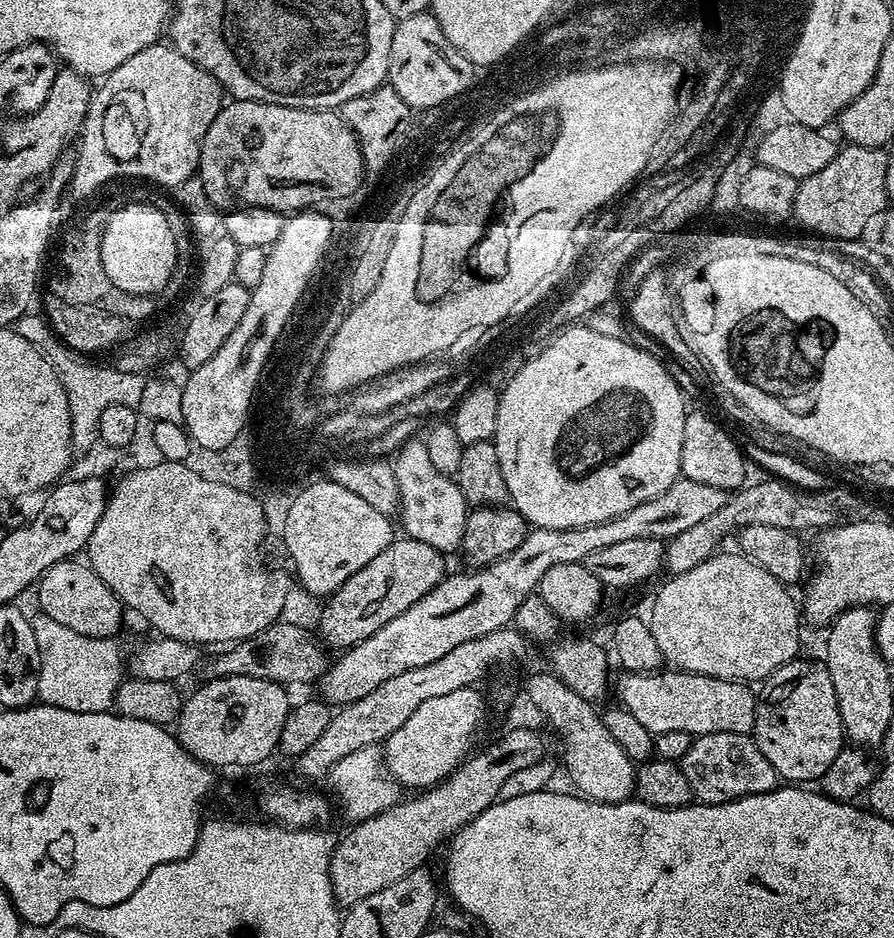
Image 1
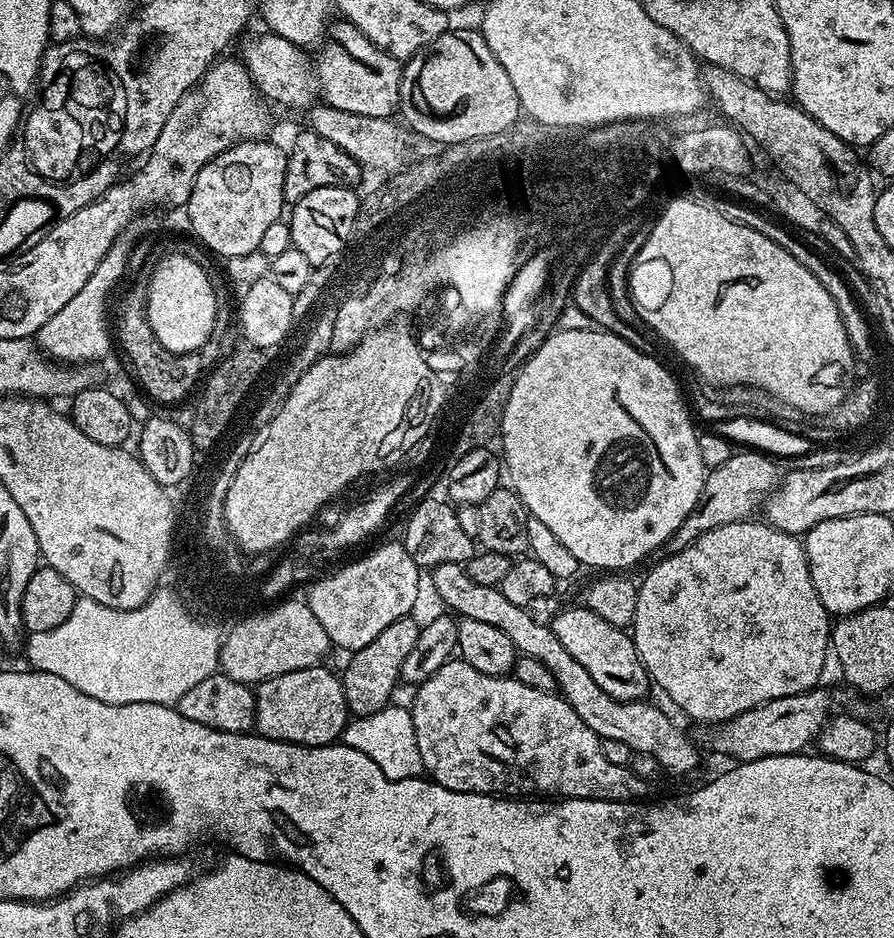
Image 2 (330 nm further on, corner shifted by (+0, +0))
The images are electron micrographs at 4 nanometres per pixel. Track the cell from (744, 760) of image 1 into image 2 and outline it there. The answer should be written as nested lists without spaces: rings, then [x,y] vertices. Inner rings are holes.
[[[446,562],[431,569],[432,588],[440,595],[440,600],[445,604],[449,613],[460,618],[474,618],[474,622],[490,622],[497,630],[502,630],[510,642],[514,642],[517,653],[530,658],[538,658],[554,674],[559,695],[590,730],[601,740],[613,739],[626,742],[633,753],[645,752],[650,758],[655,758],[660,763],[665,773],[673,772],[676,776],[684,776],[692,772],[700,764],[701,749],[695,739],[684,732],[659,708],[656,704],[648,704],[643,700],[615,700],[590,678],[590,673],[583,668],[576,659],[566,651],[566,646],[558,642],[547,623],[535,620],[531,611],[522,606],[514,606],[514,602],[506,599],[506,594],[500,592],[499,587],[478,586],[474,578],[470,578],[467,567],[454,562]]]

